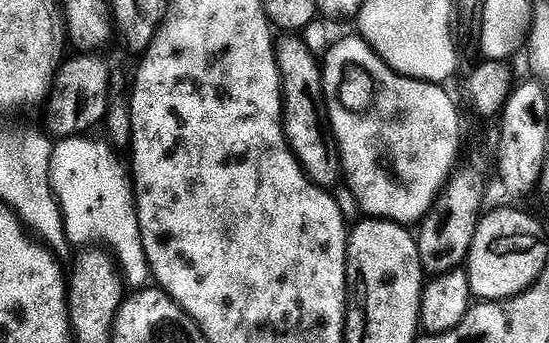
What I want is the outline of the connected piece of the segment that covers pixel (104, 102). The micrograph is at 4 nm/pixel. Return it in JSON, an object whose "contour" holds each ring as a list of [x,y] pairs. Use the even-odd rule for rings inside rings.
{"contour":[[[77,53],[72,57],[66,58],[61,66],[57,69],[57,78],[53,80],[51,94],[47,100],[49,107],[49,127],[48,130],[57,137],[84,136],[92,132],[92,127],[101,127],[106,122],[106,116],[111,110],[109,104],[109,82],[112,81],[113,75],[109,72],[109,63],[104,59],[101,53]]]}

